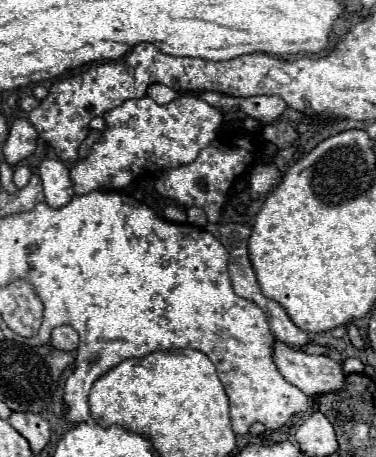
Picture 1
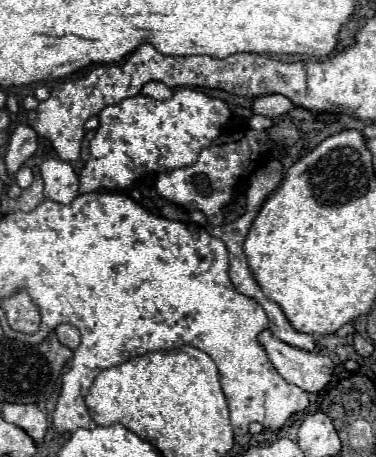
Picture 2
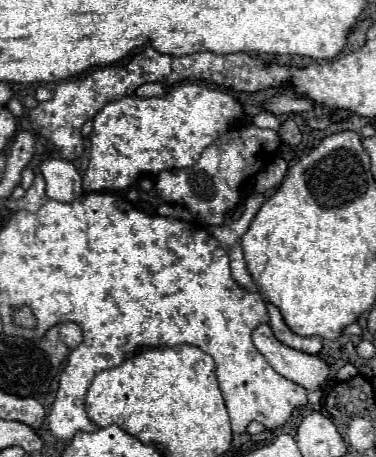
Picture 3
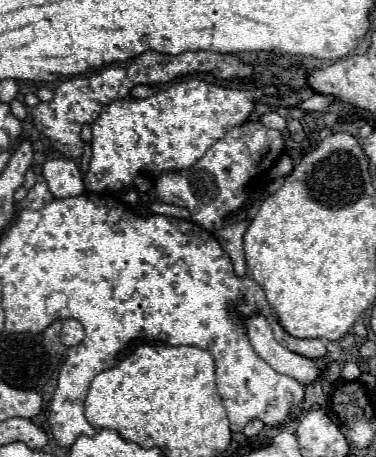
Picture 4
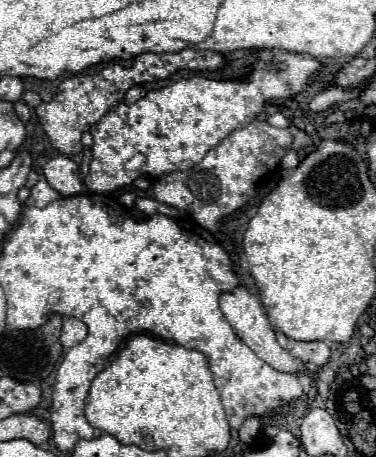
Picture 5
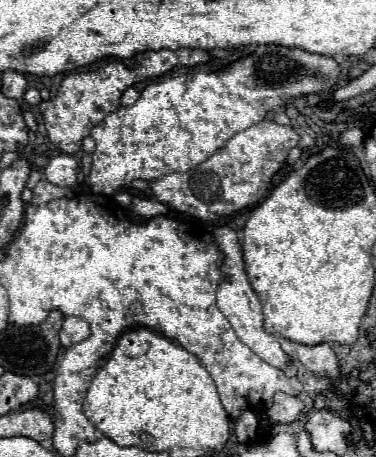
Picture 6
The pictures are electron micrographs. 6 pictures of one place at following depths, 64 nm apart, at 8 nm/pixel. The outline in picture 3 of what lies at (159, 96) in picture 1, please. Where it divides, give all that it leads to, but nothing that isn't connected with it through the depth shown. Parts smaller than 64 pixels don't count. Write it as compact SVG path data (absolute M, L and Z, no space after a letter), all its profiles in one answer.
M150 82L150 84L142 84L140 88L136 88L134 94L140 96L140 98L152 98L152 96L162 96L162 94L166 94L166 90L164 90L164 86L158 84L158 82Z

